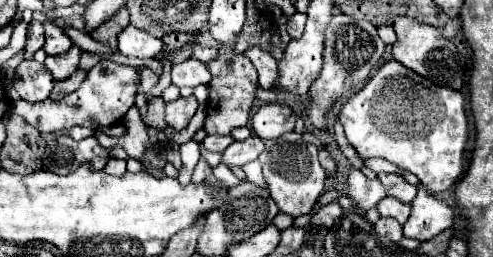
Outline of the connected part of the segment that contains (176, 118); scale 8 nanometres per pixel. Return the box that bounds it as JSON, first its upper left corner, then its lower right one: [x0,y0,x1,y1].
[166,96,198,130]

